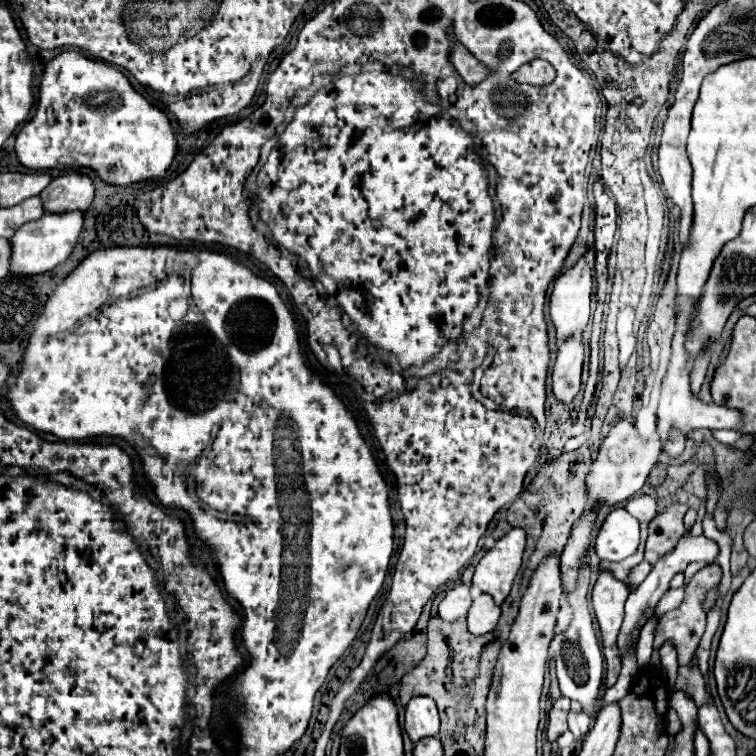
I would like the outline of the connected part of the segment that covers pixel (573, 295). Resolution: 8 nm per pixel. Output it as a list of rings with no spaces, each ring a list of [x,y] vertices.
[[[582,256],[572,268],[564,270],[550,294],[550,320],[558,332],[558,344],[582,332],[590,320],[592,268]]]

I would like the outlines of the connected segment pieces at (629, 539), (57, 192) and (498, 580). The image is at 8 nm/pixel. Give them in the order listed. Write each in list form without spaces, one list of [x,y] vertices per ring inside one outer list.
[[[618,506],[604,520],[594,550],[600,560],[620,562],[636,552],[638,542],[640,542],[638,520]]]
[[[68,172],[56,176],[40,194],[42,206],[50,214],[88,210],[94,200],[94,184],[88,176]]]
[[[512,528],[496,542],[492,550],[484,554],[484,558],[476,566],[472,584],[478,586],[482,592],[490,594],[498,606],[510,594],[512,582],[522,564],[524,546],[526,546],[524,530]]]

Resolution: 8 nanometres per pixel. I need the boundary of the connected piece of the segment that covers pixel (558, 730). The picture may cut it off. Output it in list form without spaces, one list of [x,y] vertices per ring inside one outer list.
[[[560,696],[552,704],[552,708],[548,712],[548,726],[546,726],[546,734],[548,734],[550,742],[554,742],[560,734],[564,734],[568,730],[568,722],[566,722],[568,710],[570,710],[570,700],[566,696]]]

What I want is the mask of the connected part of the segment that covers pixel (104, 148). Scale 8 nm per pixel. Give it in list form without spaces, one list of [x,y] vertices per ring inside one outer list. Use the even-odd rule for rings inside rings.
[[[68,50],[46,64],[36,114],[18,132],[14,150],[20,164],[28,170],[62,172],[90,168],[102,182],[110,186],[130,186],[136,182],[162,178],[166,174],[176,154],[176,132],[168,116],[138,94],[120,70],[106,62],[90,60],[78,50]]]

